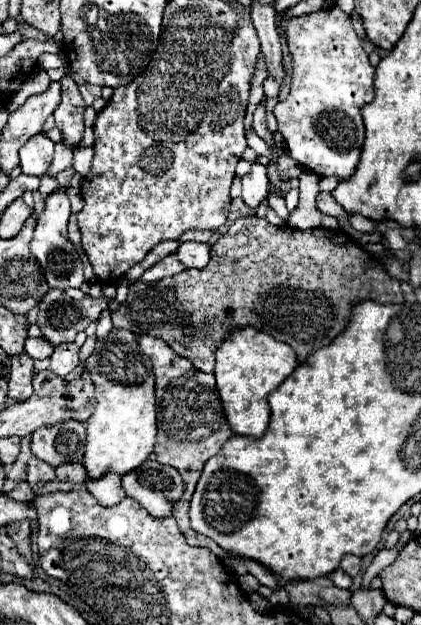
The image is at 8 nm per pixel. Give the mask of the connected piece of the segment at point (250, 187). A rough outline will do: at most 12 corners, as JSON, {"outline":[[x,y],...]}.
{"outline":[[253,163],[241,179],[241,199],[249,209],[257,209],[269,195],[267,169]]}

